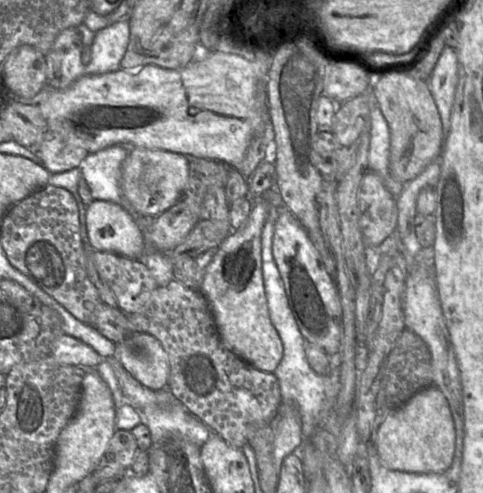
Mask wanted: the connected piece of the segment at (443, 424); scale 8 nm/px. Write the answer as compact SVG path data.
M435 385L418 391L405 404L391 410L379 426L375 426L374 418L371 444L387 469L421 474L446 471L455 453L455 426L447 398Z

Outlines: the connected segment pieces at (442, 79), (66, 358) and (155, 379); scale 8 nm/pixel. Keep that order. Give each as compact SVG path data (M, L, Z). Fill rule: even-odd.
M445 46L428 78L428 85L438 108L443 135L440 152L445 152L447 136L451 125L451 114L459 80L458 57L455 48Z
M66 334L55 341L51 356L60 364L85 369L94 369L103 359L92 347Z
M133 333L116 344L114 357L142 385L151 390L168 387L169 359L158 339Z

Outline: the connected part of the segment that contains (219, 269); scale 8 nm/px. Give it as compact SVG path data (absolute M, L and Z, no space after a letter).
M254 201L245 224L216 249L199 290L210 305L222 344L260 371L273 373L282 359L283 344L270 320L262 275L261 234L267 214L267 201Z

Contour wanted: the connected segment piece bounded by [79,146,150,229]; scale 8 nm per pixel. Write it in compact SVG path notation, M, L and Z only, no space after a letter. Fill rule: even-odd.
M110 146L94 153L89 153L80 163L79 169L85 178L94 200L110 201L121 205L144 229L147 219L138 214L125 197L121 187L122 165L130 149Z

